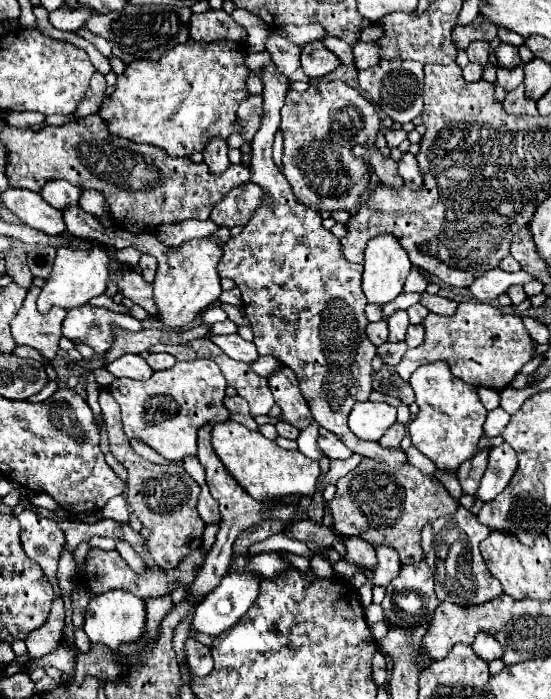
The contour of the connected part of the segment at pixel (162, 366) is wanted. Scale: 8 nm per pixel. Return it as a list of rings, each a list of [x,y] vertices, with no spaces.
[[[150,354],[146,358],[146,362],[152,370],[166,370],[166,368],[172,368],[176,364],[176,360],[170,354]]]

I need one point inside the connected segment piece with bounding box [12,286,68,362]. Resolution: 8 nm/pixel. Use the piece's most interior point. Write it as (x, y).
(29, 328)

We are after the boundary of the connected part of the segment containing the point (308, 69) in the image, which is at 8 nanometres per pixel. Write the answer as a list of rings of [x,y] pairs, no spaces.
[[[320,42],[312,44],[310,50],[302,52],[302,70],[308,78],[322,78],[336,70],[340,66],[340,60],[326,50]]]

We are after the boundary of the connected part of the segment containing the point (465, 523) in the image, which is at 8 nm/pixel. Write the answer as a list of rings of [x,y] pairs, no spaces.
[[[460,506],[452,516],[440,516],[432,522],[432,550],[426,556],[428,568],[432,568],[438,600],[456,600],[456,604],[484,604],[492,596],[500,596],[500,582],[488,572],[478,544],[488,536],[490,528],[480,524],[476,516]]]

